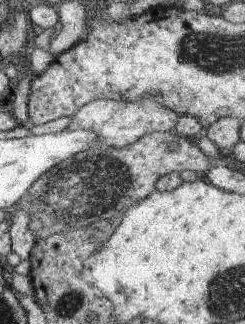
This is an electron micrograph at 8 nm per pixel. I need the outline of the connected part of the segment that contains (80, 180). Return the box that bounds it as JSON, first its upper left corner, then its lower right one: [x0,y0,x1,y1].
[28,131,216,233]

